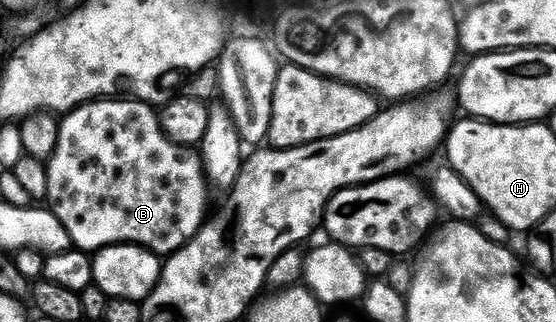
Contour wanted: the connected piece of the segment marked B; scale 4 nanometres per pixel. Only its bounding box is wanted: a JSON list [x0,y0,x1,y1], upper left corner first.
[47,99,209,255]

